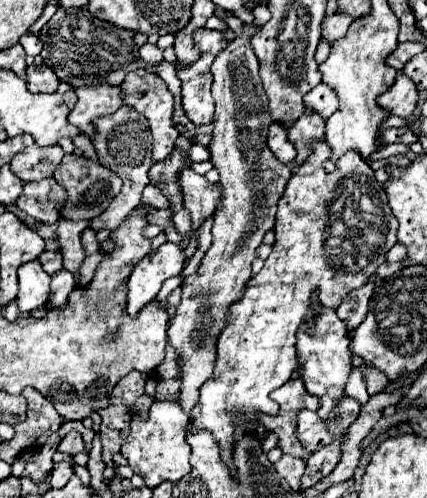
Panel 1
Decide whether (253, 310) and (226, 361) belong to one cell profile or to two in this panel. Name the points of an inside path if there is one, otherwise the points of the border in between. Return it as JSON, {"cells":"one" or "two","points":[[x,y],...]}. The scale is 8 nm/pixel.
{"cells":"one","points":[[242,317]]}

